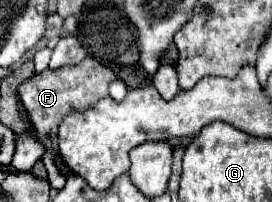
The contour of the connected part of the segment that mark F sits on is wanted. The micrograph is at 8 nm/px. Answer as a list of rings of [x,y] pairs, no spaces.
[[[88,56],[76,66],[62,66],[58,70],[44,70],[40,74],[34,74],[32,78],[24,80],[18,86],[18,94],[20,94],[20,100],[26,108],[26,112],[28,112],[30,122],[32,122],[38,138],[42,138],[42,144],[50,150],[48,158],[52,158],[52,154],[54,154],[54,146],[52,146],[50,136],[56,134],[58,124],[72,110],[88,110],[98,102],[98,98],[106,98],[108,86],[114,80],[116,80],[116,74],[112,68],[108,68]]]

